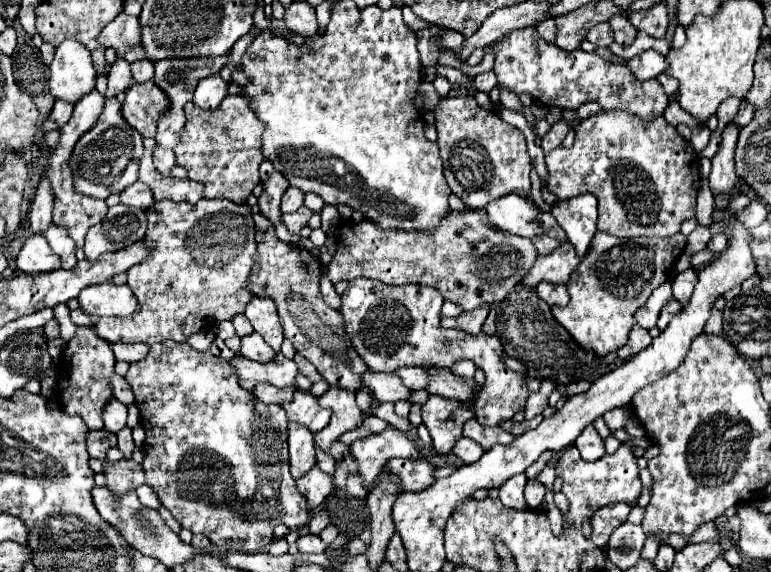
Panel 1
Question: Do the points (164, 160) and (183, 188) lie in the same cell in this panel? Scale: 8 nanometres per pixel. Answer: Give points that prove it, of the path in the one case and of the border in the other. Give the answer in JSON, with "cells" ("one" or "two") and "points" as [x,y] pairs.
{"cells":"two","points":[[153,151],[153,162],[156,166],[156,169],[164,177],[171,177]]}

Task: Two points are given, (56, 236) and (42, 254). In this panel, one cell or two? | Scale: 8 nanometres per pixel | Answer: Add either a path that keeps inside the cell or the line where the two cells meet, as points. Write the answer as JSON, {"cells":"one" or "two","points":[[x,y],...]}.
{"cells":"two","points":[[41,234],[48,241],[52,251],[60,258],[61,268]]}

